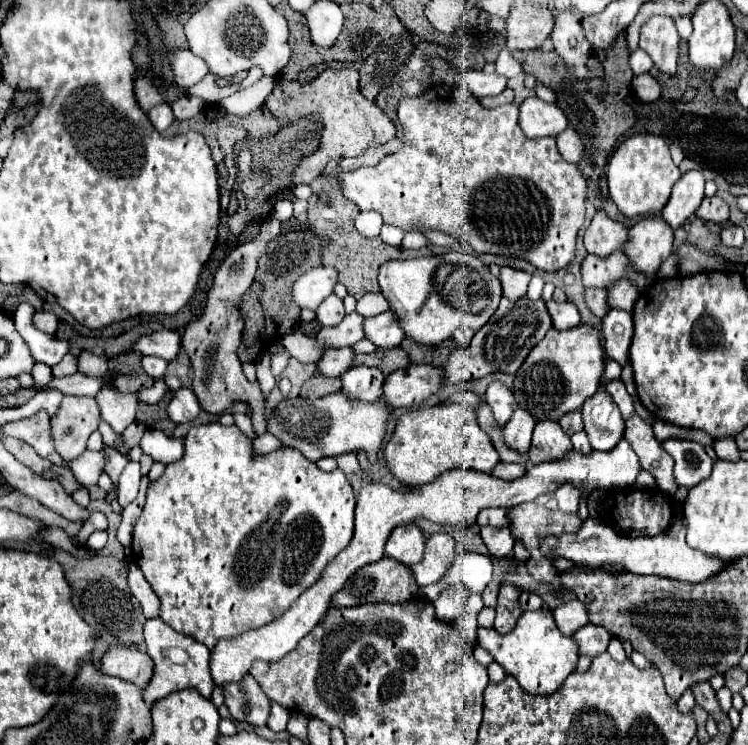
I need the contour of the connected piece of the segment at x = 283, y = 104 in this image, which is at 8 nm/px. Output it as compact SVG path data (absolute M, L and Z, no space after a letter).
M352 68L326 69L315 80L304 85L298 81L276 79L274 91L266 99L266 107L278 121L286 121L288 125L296 123L300 117L318 117L316 121L322 125L320 147L300 161L292 173L292 183L312 183L330 161L358 157L368 147L384 145L396 137L396 127L386 113L360 93L360 75Z

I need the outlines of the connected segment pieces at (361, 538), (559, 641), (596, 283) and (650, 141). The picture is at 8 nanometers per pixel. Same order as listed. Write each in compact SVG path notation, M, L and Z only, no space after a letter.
M622 439L614 449L610 451L592 451L590 455L580 455L580 453L566 453L566 457L560 457L558 461L546 461L532 465L522 479L516 481L502 481L498 477L490 477L490 473L482 471L472 471L472 469L452 469L436 477L432 483L412 487L406 493L398 493L390 489L384 483L368 483L362 487L358 493L358 503L356 503L356 529L354 529L354 539L352 543L326 567L322 579L308 589L294 605L276 621L270 625L252 629L250 633L244 633L238 639L230 641L218 641L218 645L210 651L210 665L212 665L212 679L214 685L222 687L226 683L242 681L242 677L250 675L250 665L254 661L262 659L268 663L280 661L286 653L290 653L298 641L324 617L330 597L342 589L346 579L364 567L366 563L374 563L384 557L384 547L390 537L390 533L404 523L414 523L418 517L424 517L432 523L438 525L466 525L472 527L476 523L476 517L482 509L488 507L514 507L526 501L534 501L542 493L554 493L554 489L570 483L574 485L582 497L578 508L578 515L585 521L589 517L588 497L596 489L604 491L614 491L614 489L624 489L634 484L638 473L641 470L638 457L634 453L630 443Z
M526 611L518 625L506 633L498 635L496 629L478 629L478 645L484 647L498 665L504 667L504 673L512 675L518 685L530 695L550 695L562 681L574 671L578 661L578 649L572 637L564 637L556 625L550 611Z
M621 249L614 251L608 256L608 259L600 259L596 255L586 255L584 261L580 263L582 267L582 281L584 287L608 287L612 281L620 277L628 277L638 289L644 289L642 277L634 273L630 267L626 255Z
M632 135L614 151L608 161L608 189L616 207L626 217L656 215L670 199L674 183L682 177L680 169L672 163L670 149L662 137L656 135Z

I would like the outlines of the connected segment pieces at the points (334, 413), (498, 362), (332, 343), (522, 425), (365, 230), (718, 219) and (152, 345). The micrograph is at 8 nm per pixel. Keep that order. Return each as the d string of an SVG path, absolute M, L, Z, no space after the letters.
M340 391L334 393L334 395L320 397L316 401L296 397L296 399L286 399L286 401L278 403L278 407L274 409L274 415L272 415L270 423L268 423L268 433L278 437L286 447L300 449L314 463L324 459L324 457L338 457L342 453L360 451L360 449L364 449L368 453L368 459L374 463L376 461L376 453L380 449L380 443L384 439L384 427L386 427L388 415L390 415L390 409L382 401L374 401L374 403L350 403Z
M506 297L500 299L500 307L490 317L490 321L476 331L470 347L456 349L448 363L442 367L444 385L458 385L464 381L476 381L490 373L516 373L524 363L530 349L544 339L544 335L552 329L552 319L546 311L544 301L532 301L528 297L520 297L518 301L508 301Z
M354 311L354 313L346 315L340 325L322 327L320 333L316 335L316 341L324 347L324 351L350 347L350 345L358 343L358 341L364 337L362 319L364 319L364 317L360 317L360 315Z
M516 409L512 419L502 427L506 445L510 445L510 449L526 455L532 445L534 425L536 425L536 421L524 409Z
M362 211L356 217L356 229L364 237L378 237L382 229L382 215L374 211Z
M704 197L702 205L696 211L696 217L722 225L728 221L728 205L720 197Z
M156 331L152 335L142 337L134 347L134 351L140 351L142 355L158 355L162 359L176 361L178 353L180 353L180 333L178 331Z

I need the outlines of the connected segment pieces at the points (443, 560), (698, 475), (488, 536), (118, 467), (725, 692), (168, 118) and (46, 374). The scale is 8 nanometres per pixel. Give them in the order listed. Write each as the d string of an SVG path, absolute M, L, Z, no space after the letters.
M436 533L436 535L430 535L426 541L424 559L410 569L416 577L416 583L420 587L426 587L430 583L440 581L444 577L444 573L452 567L454 559L456 559L454 537L446 535L446 533Z
M668 439L662 445L674 459L674 477L678 485L694 487L712 473L714 461L708 457L702 445L694 441Z
M482 527L480 537L486 543L490 555L498 559L506 559L512 553L514 537L510 537L508 529L494 529L494 527Z
M106 449L106 451L108 451L108 455L110 455L110 459L108 459L108 463L106 463L106 473L112 477L114 483L118 483L118 477L120 477L122 469L126 467L128 459L122 459L122 457L120 457L118 453L114 453L112 449Z
M722 687L718 693L718 705L722 705L722 713L728 713L732 709L732 691L728 687Z
M168 103L156 105L156 107L148 113L148 117L150 117L152 125L154 125L160 133L166 131L166 129L176 121L176 117L174 117L174 113L172 113L172 107L170 107Z
M36 363L32 369L32 377L34 377L36 385L40 385L40 387L48 387L54 381L52 367L48 367L46 363Z

